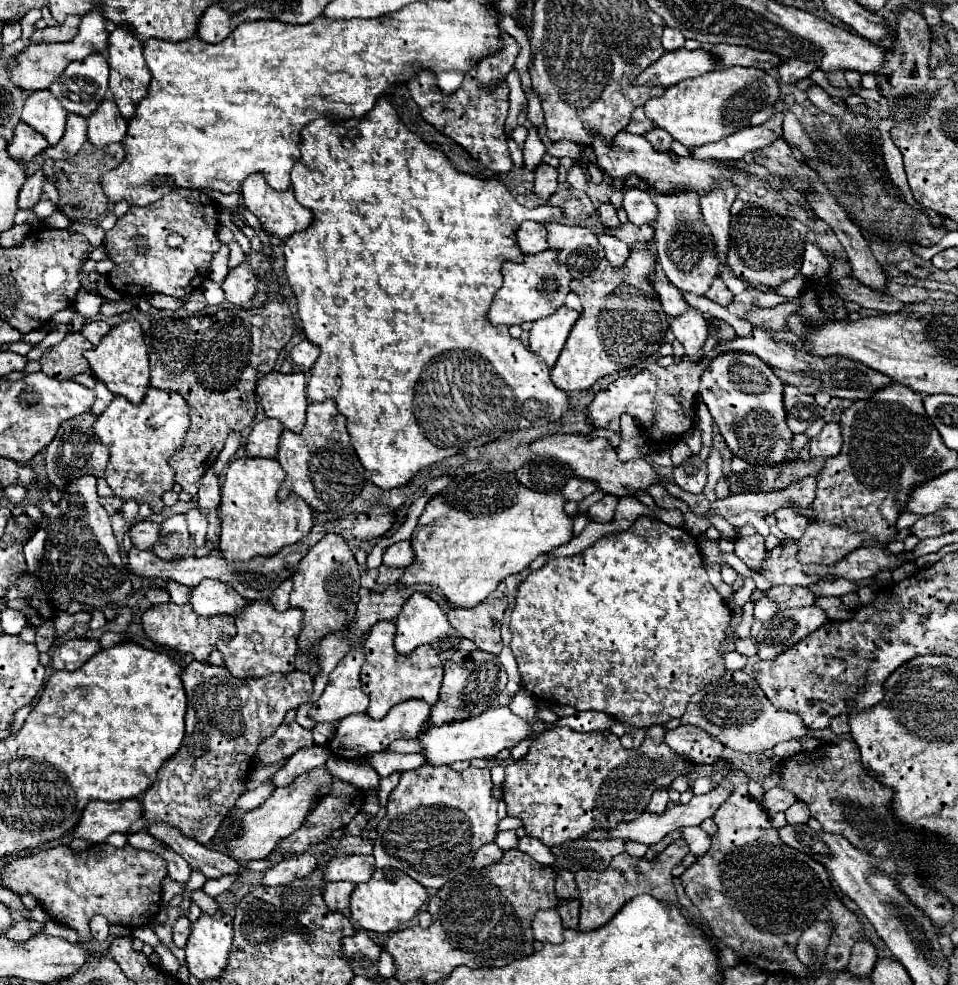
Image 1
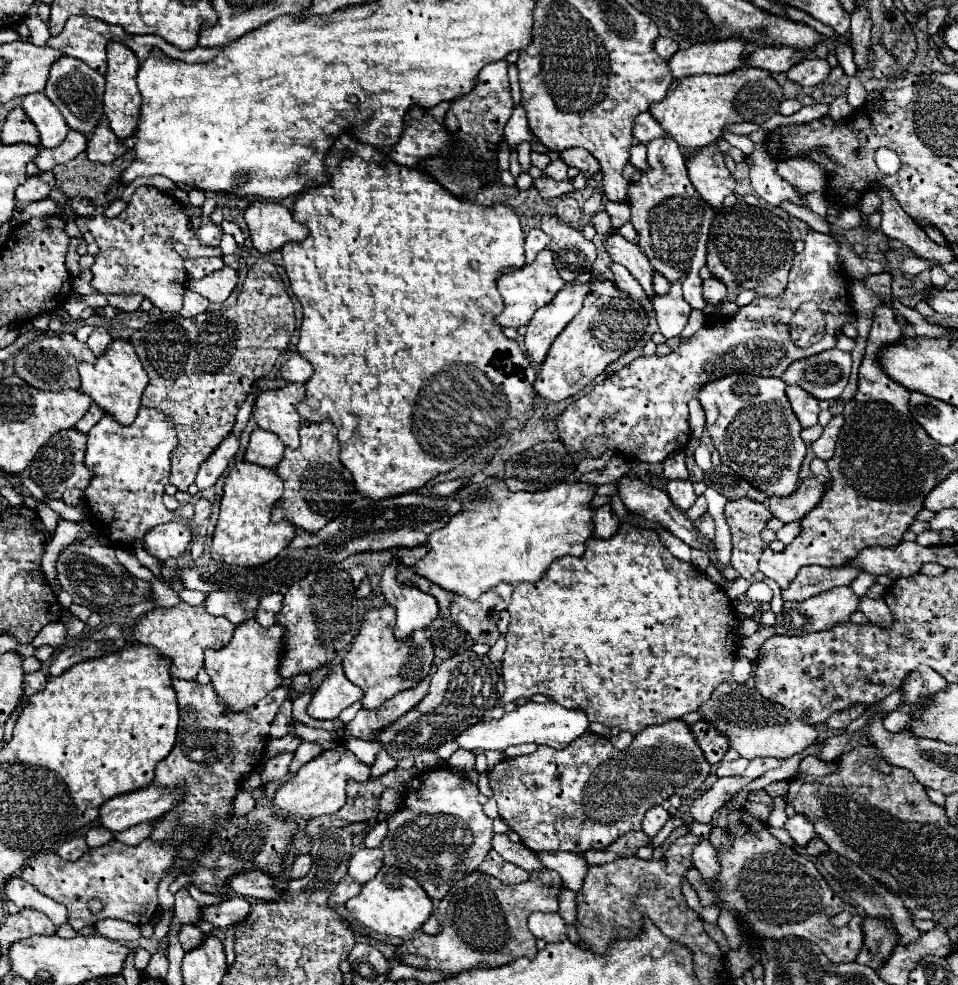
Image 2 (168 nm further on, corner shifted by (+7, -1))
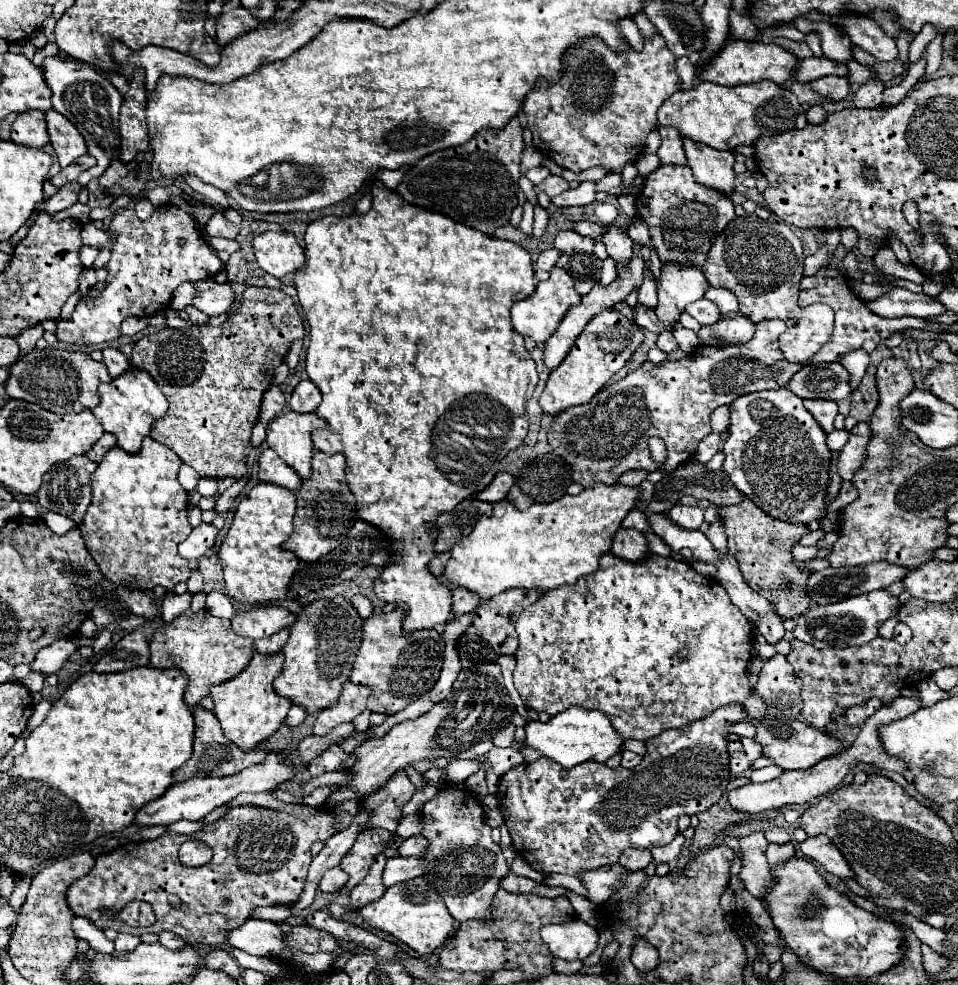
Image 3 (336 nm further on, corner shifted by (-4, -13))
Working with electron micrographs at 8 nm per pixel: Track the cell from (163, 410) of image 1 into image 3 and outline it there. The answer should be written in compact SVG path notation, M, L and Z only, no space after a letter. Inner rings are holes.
M153 437L143 439L143 447L139 453L127 453L115 445L103 455L91 477L93 497L79 529L85 539L87 551L107 579L115 583L129 583L141 587L143 591L157 585L165 589L169 587L167 591L171 591L177 583L189 579L189 563L177 555L177 545L187 539L189 531L193 529L187 523L187 491L177 481L179 467L181 459L169 447L157 443Z

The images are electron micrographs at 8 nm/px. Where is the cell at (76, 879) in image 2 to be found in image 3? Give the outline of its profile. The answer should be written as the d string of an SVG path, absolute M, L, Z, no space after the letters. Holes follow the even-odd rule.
M257 805L233 807L225 817L191 835L191 839L211 845L213 859L207 865L185 867L179 863L179 845L189 839L185 835L161 835L152 841L129 843L115 851L101 853L95 859L95 867L85 877L75 879L67 889L67 905L75 915L89 919L101 931L113 929L143 935L145 929L129 927L117 919L109 921L97 911L111 909L119 913L135 899L147 901L157 917L157 923L147 931L173 931L191 943L217 947L225 941L223 931L243 925L255 907L297 901L305 887L311 845L315 841L327 841L335 831L337 827L329 813L301 821ZM153 887L155 893L149 893Z

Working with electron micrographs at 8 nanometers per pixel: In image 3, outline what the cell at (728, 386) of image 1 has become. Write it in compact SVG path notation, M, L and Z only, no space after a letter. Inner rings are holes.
M789 389L757 391L737 397L729 405L729 413L729 435L723 443L723 471L729 475L735 487L775 519L787 523L809 523L811 519L821 519L825 507L831 451L825 443L827 435L815 423L815 419L811 419L807 409L803 407L803 401Z

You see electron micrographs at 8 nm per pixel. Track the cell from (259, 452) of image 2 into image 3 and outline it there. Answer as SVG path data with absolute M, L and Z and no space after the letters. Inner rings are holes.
M265 449L259 457L259 479L265 483L275 483L285 489L295 491L301 485L301 477L275 455L275 451Z

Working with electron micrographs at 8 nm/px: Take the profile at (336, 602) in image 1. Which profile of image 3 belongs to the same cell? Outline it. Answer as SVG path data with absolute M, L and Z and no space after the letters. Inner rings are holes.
M341 595L333 599L317 599L303 607L297 621L291 625L289 641L283 647L283 671L275 677L273 687L279 695L295 705L303 705L307 713L331 707L339 699L343 683L353 671L355 657L363 639L363 617L353 603Z

